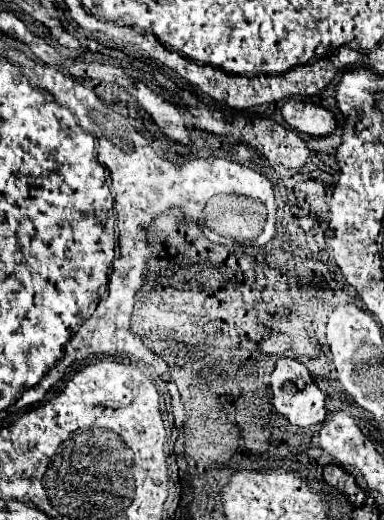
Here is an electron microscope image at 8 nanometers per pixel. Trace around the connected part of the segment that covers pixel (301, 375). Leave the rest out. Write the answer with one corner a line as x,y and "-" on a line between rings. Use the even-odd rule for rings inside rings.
290,358
278,360
272,372
272,394
274,408
296,426
320,424
326,416
326,394
314,382
310,370
300,362
292,364
-
286,380
296,384
296,394
286,394

